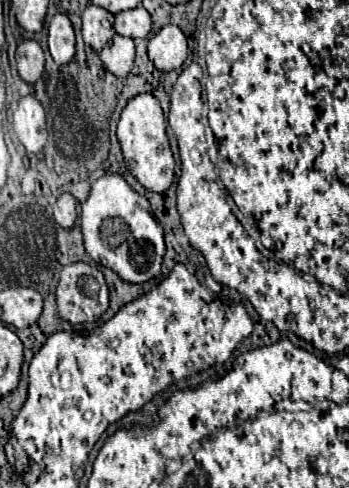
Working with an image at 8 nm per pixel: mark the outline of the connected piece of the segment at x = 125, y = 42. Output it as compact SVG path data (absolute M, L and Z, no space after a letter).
M116 34L100 54L104 66L118 78L128 76L130 68L134 66L134 40Z

